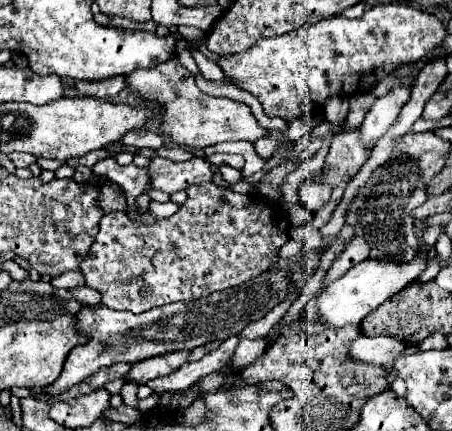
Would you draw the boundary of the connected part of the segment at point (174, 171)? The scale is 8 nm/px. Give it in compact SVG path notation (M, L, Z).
M154 158L148 168L150 168L154 188L166 194L186 190L190 184L210 182L212 178L212 166L202 158L192 158L188 162L172 162L166 158Z

